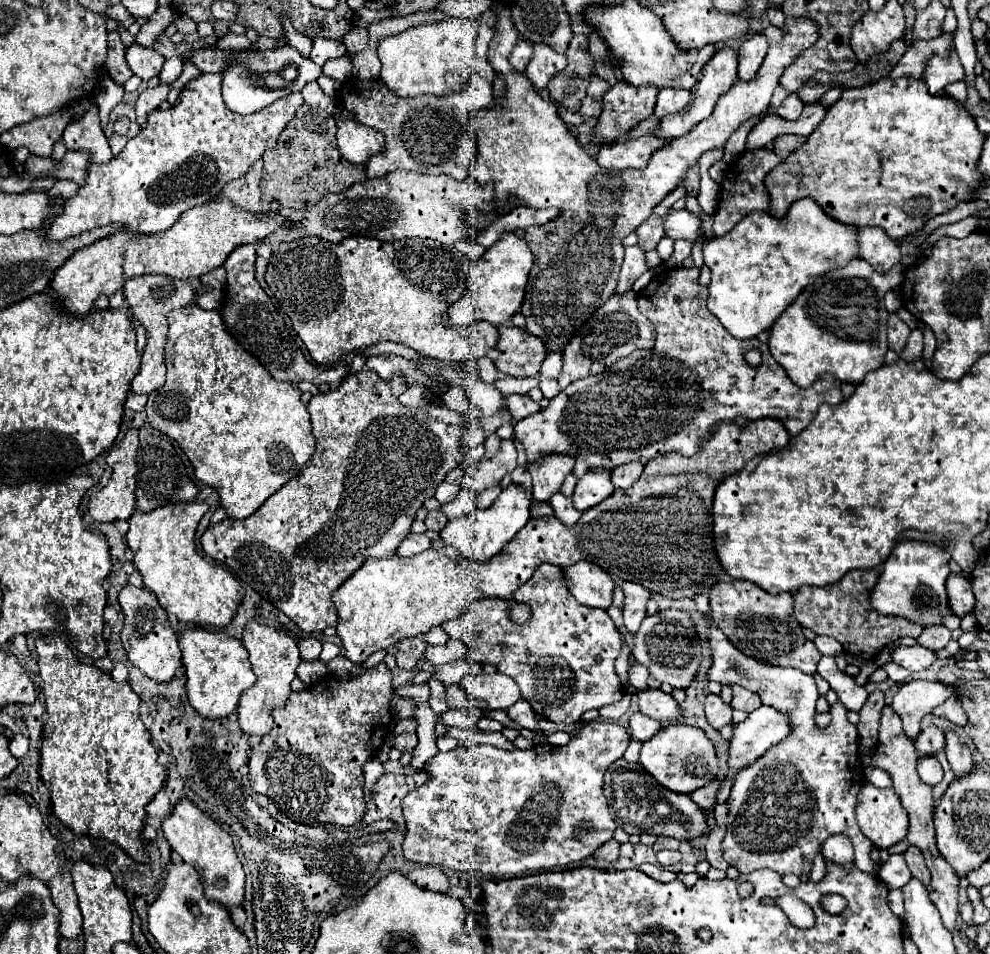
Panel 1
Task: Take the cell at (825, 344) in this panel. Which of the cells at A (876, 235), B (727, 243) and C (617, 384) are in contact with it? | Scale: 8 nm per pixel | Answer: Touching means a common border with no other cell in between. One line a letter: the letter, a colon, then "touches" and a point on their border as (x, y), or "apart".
A: touches (874, 268)
B: touches (806, 286)
C: touches (791, 379)

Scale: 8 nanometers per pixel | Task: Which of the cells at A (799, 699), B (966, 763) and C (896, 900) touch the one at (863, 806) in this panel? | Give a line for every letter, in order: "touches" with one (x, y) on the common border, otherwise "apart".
A: touches (856, 820)
B: apart
C: apart

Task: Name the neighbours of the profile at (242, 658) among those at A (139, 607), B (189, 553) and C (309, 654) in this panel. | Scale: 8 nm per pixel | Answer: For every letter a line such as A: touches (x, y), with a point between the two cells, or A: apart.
A: touches (179, 648)
B: touches (203, 626)
C: apart

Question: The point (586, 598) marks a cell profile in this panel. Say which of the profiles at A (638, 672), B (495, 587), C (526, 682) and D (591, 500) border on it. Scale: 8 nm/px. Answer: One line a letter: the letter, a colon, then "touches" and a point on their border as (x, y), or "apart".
A: apart
B: touches (596, 565)
C: touches (576, 599)
D: apart

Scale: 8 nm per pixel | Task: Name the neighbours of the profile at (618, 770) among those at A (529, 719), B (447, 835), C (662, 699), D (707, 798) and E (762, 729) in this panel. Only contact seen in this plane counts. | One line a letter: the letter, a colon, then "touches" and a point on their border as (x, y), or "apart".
A: apart
B: touches (606, 797)
C: apart
D: touches (696, 803)
E: touches (706, 822)

